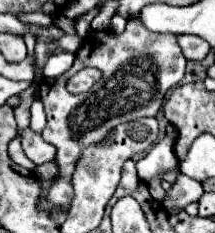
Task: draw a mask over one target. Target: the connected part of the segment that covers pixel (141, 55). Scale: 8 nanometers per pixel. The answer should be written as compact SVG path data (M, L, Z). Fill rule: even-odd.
M129 18L125 32L113 34L111 30L91 30L75 52L73 66L55 80L45 80L39 86L39 98L45 104L47 124L43 128L43 140L57 148L55 162L59 164L59 176L49 186L47 200L65 208L73 200L71 172L75 160L79 160L81 148L103 140L115 124L135 120L141 116L155 116L163 104L163 96L169 88L177 86L185 74L185 56L177 44L175 34L155 34L143 26L139 18ZM83 68L101 70L101 78L89 92L67 92L67 80Z

